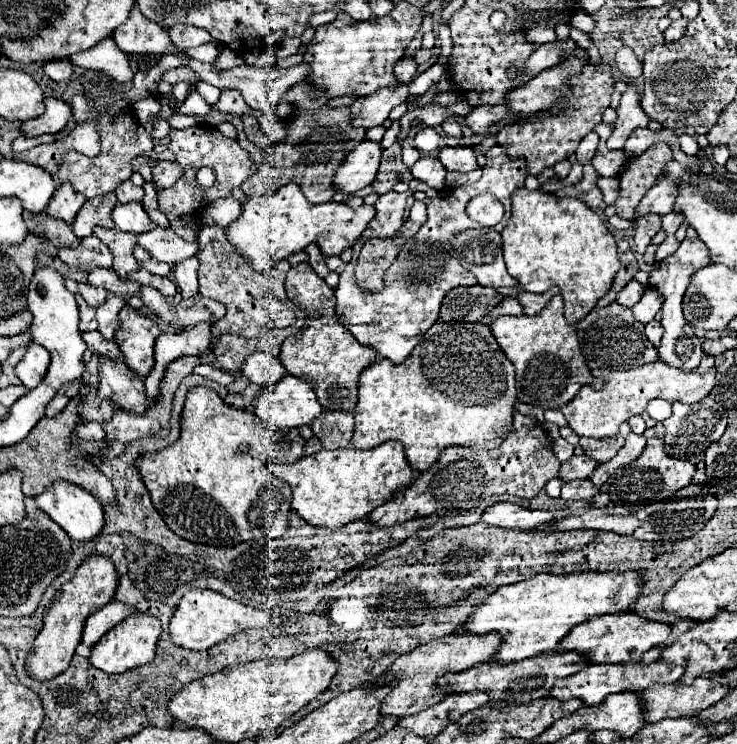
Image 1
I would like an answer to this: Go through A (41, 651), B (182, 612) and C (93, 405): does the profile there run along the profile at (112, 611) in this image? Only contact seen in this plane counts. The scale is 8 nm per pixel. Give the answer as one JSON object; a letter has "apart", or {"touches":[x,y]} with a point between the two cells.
{"A":{"touches":[89,615]},"B":"apart","C":"apart"}

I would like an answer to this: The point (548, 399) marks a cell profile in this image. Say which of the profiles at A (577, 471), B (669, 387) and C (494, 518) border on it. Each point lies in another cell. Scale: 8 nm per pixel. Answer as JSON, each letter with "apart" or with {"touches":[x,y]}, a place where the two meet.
{"A":"apart","B":{"touches":[575,396]},"C":"apart"}

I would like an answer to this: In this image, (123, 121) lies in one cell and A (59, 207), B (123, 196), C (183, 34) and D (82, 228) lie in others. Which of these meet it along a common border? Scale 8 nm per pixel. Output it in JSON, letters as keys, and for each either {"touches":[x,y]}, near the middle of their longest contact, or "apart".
{"A":{"touches":[74,188]},"B":{"touches":[119,184]},"C":"apart","D":{"touches":[100,194]}}

